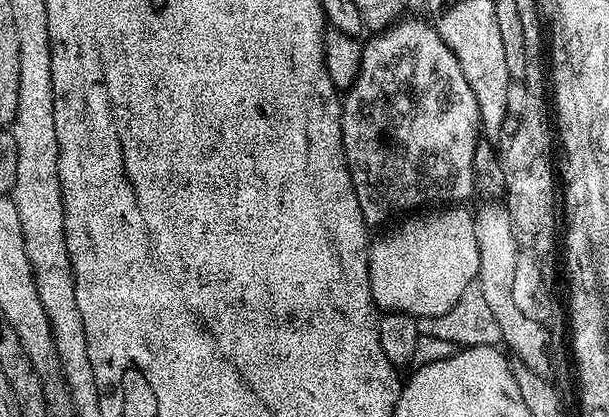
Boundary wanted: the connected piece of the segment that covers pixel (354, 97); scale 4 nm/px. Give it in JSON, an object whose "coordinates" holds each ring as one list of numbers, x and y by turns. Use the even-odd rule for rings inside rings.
{"coordinates":[[401,17,393,26,381,30,367,43,363,43,360,51,360,71,342,98,340,107,340,127,342,128,342,144,344,145,344,159,348,162,348,171,354,184,354,192,358,196,358,208,362,208,362,216,369,227,383,227,391,223,395,214,407,215,409,212,419,211,421,208,431,207,433,204,464,204,468,197,476,190,476,141,482,138,482,125,478,100,474,100,474,88,466,80,462,73,462,67,458,64,458,56,450,52,448,45,438,36,431,21,420,18]]}

